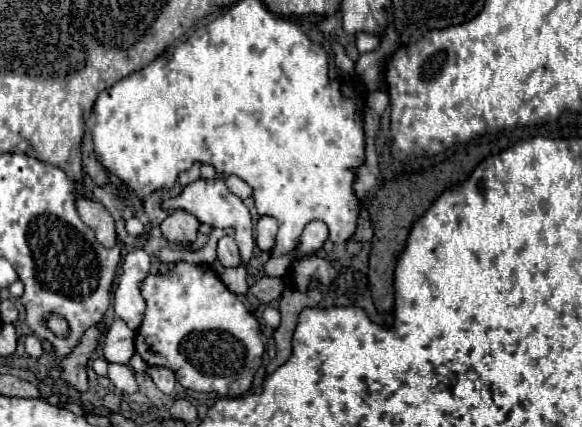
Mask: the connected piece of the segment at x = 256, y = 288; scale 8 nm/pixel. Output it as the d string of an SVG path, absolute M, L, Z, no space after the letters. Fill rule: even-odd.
M263 275L251 285L251 293L265 305L279 301L279 295L283 293L283 289L285 289L285 283L279 277L269 277L269 275Z

